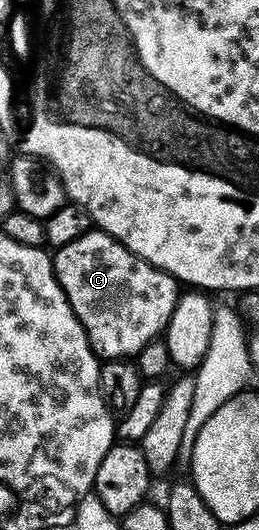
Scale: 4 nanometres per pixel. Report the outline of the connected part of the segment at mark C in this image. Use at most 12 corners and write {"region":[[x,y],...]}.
{"region":[[99,228],[52,267],[101,360],[157,341],[175,276]]}

